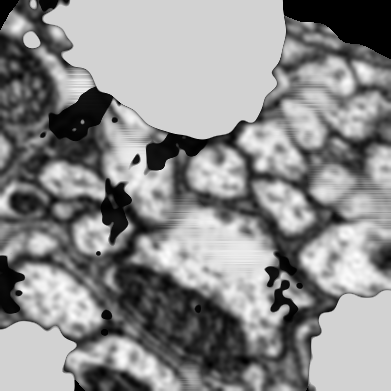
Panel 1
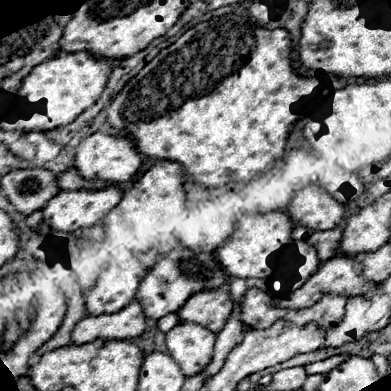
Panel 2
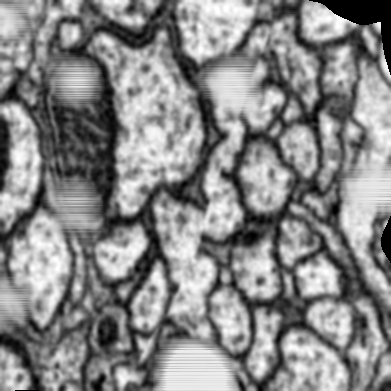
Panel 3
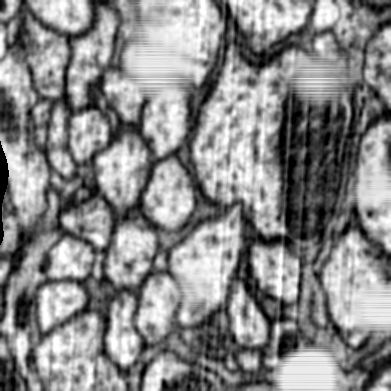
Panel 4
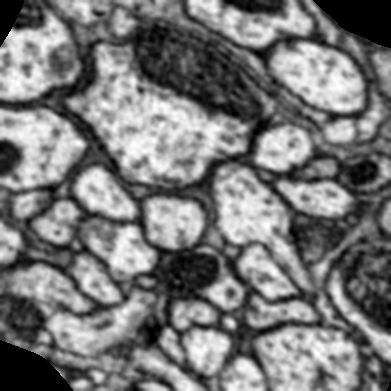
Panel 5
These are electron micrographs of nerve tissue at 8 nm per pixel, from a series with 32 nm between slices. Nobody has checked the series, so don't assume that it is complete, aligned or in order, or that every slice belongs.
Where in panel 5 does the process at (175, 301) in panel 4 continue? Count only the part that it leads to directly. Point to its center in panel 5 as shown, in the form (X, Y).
(256, 266)

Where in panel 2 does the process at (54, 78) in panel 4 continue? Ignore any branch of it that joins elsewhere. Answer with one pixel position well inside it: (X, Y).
(378, 264)

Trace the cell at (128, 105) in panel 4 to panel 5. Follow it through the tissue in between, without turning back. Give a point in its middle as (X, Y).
(56, 227)

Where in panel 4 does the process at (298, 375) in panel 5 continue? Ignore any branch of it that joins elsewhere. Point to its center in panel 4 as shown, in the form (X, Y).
(81, 385)

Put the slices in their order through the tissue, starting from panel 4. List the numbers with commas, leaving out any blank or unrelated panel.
4, 3, 2, 1, 5

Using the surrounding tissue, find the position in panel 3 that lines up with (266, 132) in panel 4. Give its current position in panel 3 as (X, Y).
(129, 116)

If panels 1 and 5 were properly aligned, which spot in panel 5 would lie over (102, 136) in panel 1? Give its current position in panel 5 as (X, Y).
(295, 245)

